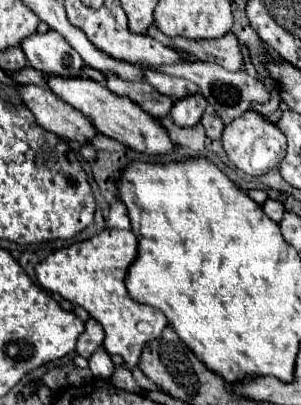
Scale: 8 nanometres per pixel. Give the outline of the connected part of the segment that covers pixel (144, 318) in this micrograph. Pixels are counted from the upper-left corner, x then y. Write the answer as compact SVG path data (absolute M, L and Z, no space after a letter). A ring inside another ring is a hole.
M104 229L92 239L60 249L36 265L38 281L44 289L48 289L50 293L58 293L66 301L72 301L74 305L84 307L98 323L102 323L106 331L104 349L108 353L122 355L128 369L138 365L144 345L152 339L158 339L162 329L168 325L166 317L158 309L140 305L128 295L124 279L136 255L138 239L132 231Z

